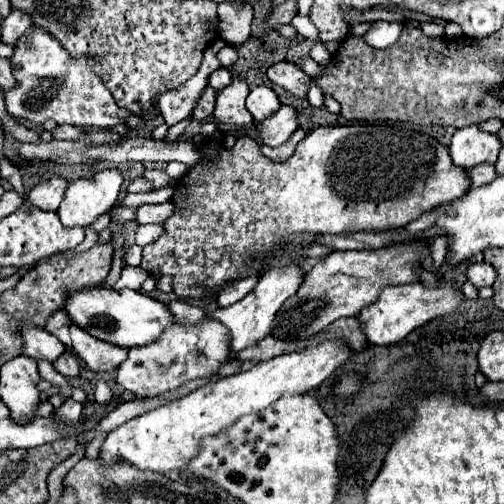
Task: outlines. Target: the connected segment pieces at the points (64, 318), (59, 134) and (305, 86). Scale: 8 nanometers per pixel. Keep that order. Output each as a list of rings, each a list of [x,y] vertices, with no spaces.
[[[64,309],[52,313],[52,315],[48,317],[48,321],[46,321],[46,329],[48,329],[52,335],[56,335],[66,347],[70,347],[70,335],[68,335],[68,327],[70,327],[70,325],[72,325],[72,321],[68,319],[68,315],[66,315]]]
[[[58,125],[52,131],[52,137],[54,139],[80,139],[80,135],[84,135],[84,129],[80,129],[80,127],[64,127],[64,125]]]
[[[280,61],[280,63],[274,63],[272,67],[268,67],[266,75],[272,83],[284,87],[296,99],[308,97],[308,89],[310,89],[312,79],[298,65],[288,63],[288,61]]]

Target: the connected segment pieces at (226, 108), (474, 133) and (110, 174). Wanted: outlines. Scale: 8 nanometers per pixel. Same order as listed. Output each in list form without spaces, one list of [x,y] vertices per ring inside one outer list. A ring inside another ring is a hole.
[[[234,77],[232,83],[218,91],[218,99],[216,99],[216,109],[214,109],[214,121],[216,123],[228,123],[228,125],[250,125],[254,119],[252,115],[248,115],[248,109],[244,105],[246,97],[248,97],[248,85]]]
[[[478,125],[456,129],[450,143],[450,155],[458,167],[472,169],[480,163],[496,163],[502,143],[494,133],[482,131]]]
[[[104,169],[88,177],[68,181],[58,217],[66,227],[92,225],[102,213],[110,211],[124,183],[122,169]]]

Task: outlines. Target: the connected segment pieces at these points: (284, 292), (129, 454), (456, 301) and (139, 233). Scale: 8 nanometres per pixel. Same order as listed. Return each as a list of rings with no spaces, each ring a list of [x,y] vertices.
[[[288,265],[288,267],[272,267],[260,275],[258,285],[238,303],[226,307],[226,309],[216,309],[216,311],[206,311],[208,317],[222,321],[230,329],[232,337],[232,351],[238,353],[250,345],[254,345],[258,339],[266,337],[272,327],[274,327],[274,315],[282,307],[282,303],[296,293],[296,289],[304,281],[304,269],[298,265]]]
[[[328,339],[328,343],[320,343],[316,347],[306,347],[294,353],[278,355],[270,361],[256,363],[250,371],[224,377],[216,383],[208,383],[186,397],[170,401],[164,407],[148,411],[118,429],[110,431],[100,455],[104,463],[112,463],[114,459],[130,461],[138,469],[150,469],[158,473],[166,473],[170,469],[182,469],[198,451],[198,441],[204,435],[214,435],[232,425],[240,415],[256,413],[284,393],[306,393],[326,381],[340,365],[344,365],[352,355],[350,347],[344,343],[336,343],[336,339]]]
[[[420,281],[408,283],[408,285],[396,285],[396,287],[384,287],[378,301],[370,307],[362,309],[358,319],[362,323],[362,331],[366,333],[368,341],[374,345],[392,345],[402,341],[408,333],[422,327],[424,323],[454,313],[464,301],[464,293],[448,281],[438,281],[434,287],[424,285]]]
[[[140,225],[136,229],[136,245],[144,247],[152,241],[156,241],[164,233],[164,225]]]

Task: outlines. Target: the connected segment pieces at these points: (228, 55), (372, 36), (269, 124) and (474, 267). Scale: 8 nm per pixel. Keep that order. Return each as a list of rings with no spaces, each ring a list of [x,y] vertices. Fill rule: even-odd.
[[[226,45],[224,49],[218,51],[218,61],[220,61],[222,67],[234,67],[236,59],[238,59],[238,57],[236,57],[236,49],[232,49],[230,45]]]
[[[376,21],[376,23],[372,23],[372,27],[364,35],[364,39],[366,39],[368,45],[372,45],[376,49],[386,49],[392,43],[396,43],[402,27],[404,25],[400,21],[392,21],[392,23],[390,21]]]
[[[282,105],[276,111],[276,115],[270,115],[268,119],[264,119],[264,123],[254,123],[254,125],[256,125],[262,145],[278,147],[292,135],[292,131],[296,131],[296,127],[298,127],[296,111],[294,111],[294,107]]]
[[[482,261],[482,263],[470,263],[466,275],[468,275],[468,281],[470,281],[474,287],[478,287],[478,289],[492,285],[494,279],[496,279],[494,267],[490,267],[490,265],[484,263],[484,261]]]

